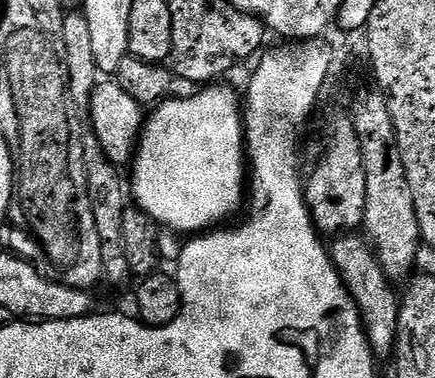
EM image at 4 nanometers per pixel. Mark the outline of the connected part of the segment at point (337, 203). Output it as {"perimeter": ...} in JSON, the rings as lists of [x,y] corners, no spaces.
{"perimeter":[[[347,112],[333,115],[331,126],[331,139],[327,142],[323,159],[316,164],[315,171],[305,178],[305,197],[311,219],[315,229],[323,236],[358,231],[365,216],[365,168],[357,128]]]}

